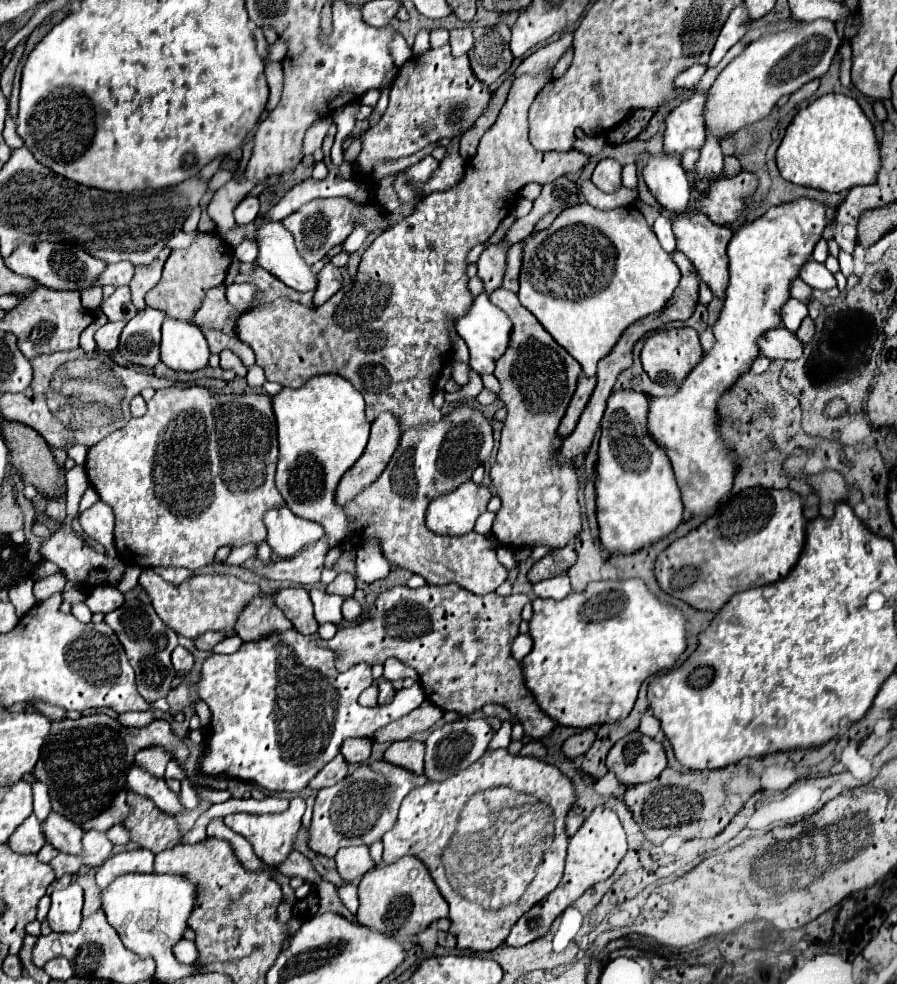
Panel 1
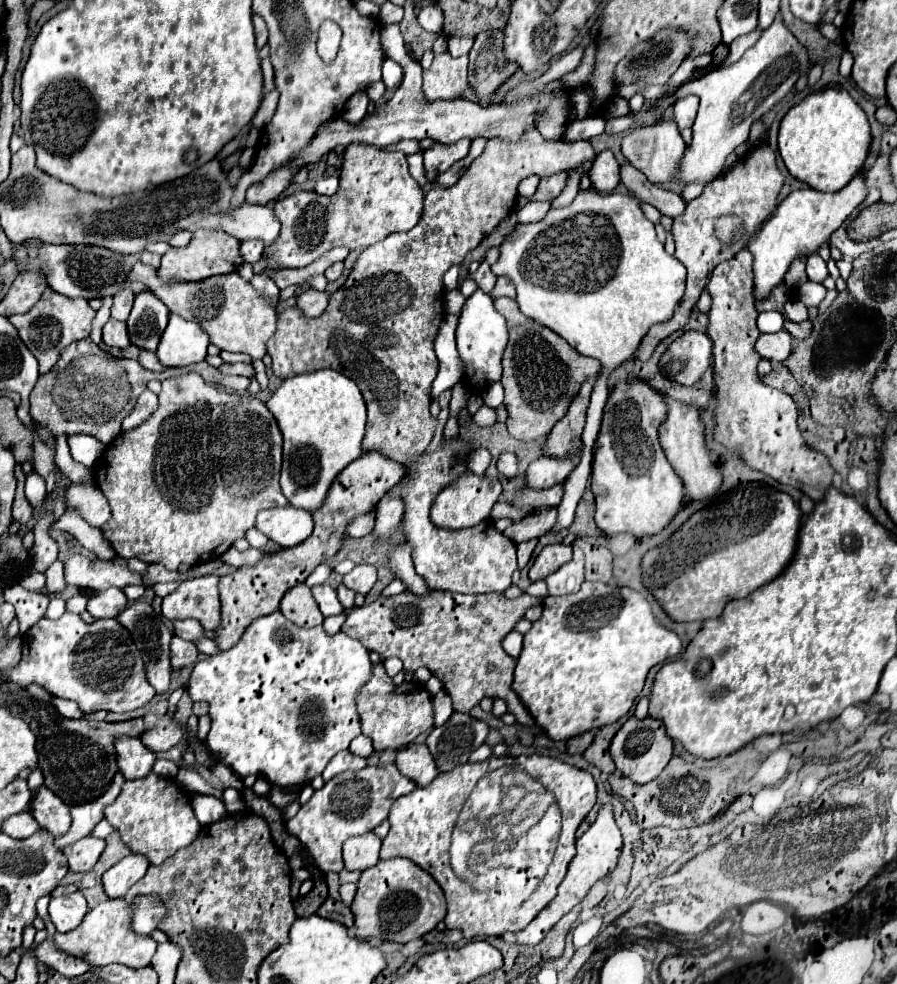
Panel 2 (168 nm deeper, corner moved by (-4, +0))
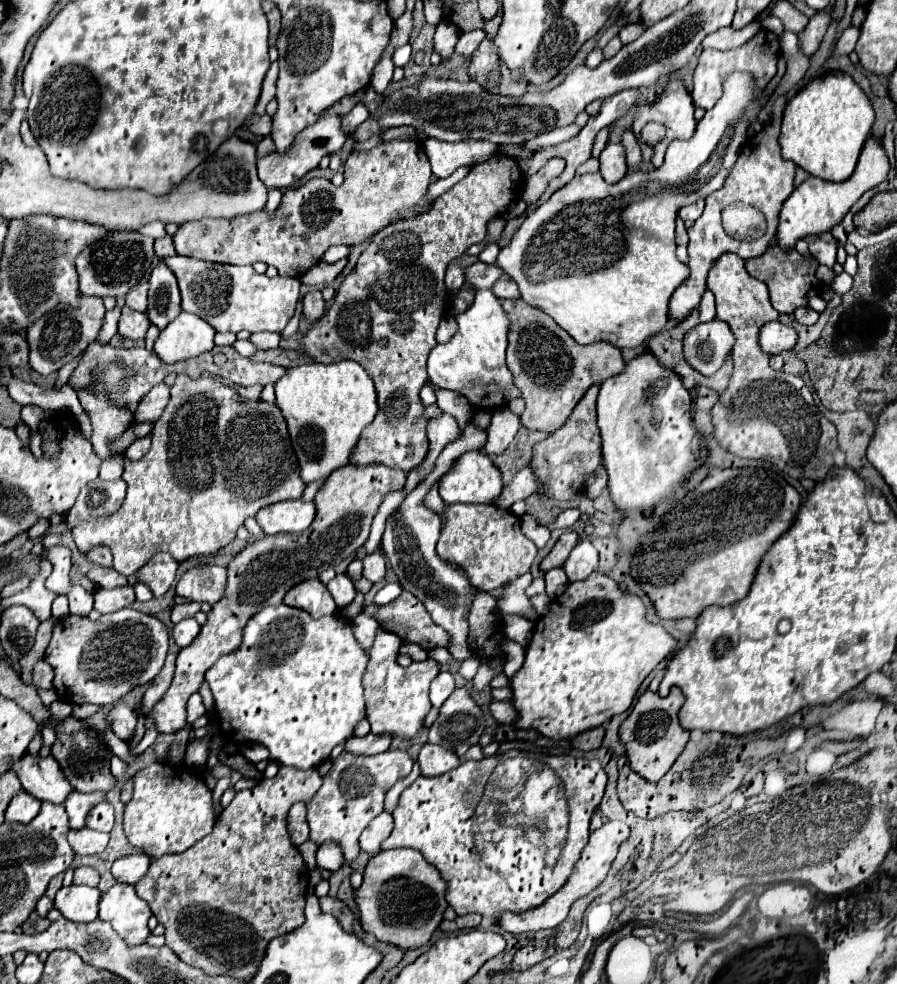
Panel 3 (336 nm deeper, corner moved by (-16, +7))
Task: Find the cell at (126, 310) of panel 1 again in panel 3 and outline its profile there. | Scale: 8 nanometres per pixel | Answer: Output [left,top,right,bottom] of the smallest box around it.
[126,280,148,312]

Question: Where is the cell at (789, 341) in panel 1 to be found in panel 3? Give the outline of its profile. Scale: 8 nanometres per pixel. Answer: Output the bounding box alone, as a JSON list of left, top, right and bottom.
[758,320,798,356]

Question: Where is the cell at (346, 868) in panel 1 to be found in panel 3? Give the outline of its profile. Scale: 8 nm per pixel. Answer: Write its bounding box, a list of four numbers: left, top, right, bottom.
[360,812,394,854]

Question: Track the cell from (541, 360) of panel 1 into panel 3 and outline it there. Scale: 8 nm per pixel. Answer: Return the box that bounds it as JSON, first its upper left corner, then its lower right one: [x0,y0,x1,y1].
[504,298,624,432]

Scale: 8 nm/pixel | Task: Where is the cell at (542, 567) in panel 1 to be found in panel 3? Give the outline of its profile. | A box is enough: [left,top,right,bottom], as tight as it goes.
[540,530,578,572]

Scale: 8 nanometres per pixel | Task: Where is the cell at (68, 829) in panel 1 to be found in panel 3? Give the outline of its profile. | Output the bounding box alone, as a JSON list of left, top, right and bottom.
[12,754,72,804]

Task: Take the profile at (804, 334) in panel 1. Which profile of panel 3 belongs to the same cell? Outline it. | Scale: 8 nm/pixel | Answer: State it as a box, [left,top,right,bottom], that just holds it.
[794,306,818,324]

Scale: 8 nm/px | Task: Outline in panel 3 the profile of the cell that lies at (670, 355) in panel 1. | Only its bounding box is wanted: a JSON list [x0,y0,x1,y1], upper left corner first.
[684,320,734,376]

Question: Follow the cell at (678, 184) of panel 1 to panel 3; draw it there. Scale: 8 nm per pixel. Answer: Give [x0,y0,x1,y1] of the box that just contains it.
[632,78,696,168]

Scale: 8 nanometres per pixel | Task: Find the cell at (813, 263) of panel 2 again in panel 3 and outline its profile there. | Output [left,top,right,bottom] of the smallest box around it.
[808,236,838,268]

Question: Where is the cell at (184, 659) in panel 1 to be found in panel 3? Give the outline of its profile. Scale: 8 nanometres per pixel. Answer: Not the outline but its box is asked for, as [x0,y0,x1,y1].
[172,618,200,648]

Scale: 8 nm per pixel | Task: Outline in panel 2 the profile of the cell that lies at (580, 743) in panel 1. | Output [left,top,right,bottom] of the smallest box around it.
[568,731,594,755]

